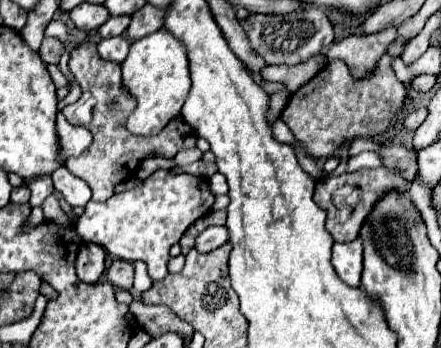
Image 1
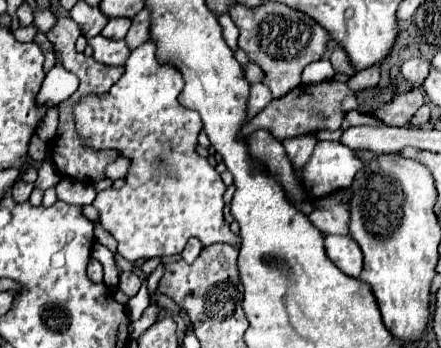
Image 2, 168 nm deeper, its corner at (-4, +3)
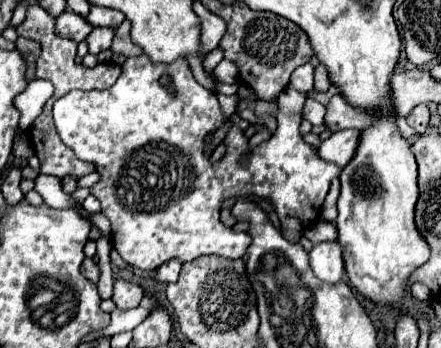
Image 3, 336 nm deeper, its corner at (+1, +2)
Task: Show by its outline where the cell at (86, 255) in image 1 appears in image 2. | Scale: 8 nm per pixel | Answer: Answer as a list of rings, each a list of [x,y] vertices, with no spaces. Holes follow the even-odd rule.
[[[90,259],[88,263],[88,279],[94,281],[94,283],[102,283],[102,263],[96,261],[96,259]]]

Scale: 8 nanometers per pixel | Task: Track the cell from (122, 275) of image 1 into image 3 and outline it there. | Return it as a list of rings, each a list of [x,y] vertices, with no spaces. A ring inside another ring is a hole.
[[[115,280],[115,292],[113,292],[113,302],[119,310],[131,310],[137,308],[143,298],[143,290],[127,280]]]

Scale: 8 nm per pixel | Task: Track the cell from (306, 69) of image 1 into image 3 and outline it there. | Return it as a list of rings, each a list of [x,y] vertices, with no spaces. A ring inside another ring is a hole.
[[[217,47],[215,50],[209,52],[202,63],[204,71],[207,74],[211,73],[211,70],[218,65],[218,63],[224,58],[223,50]]]

